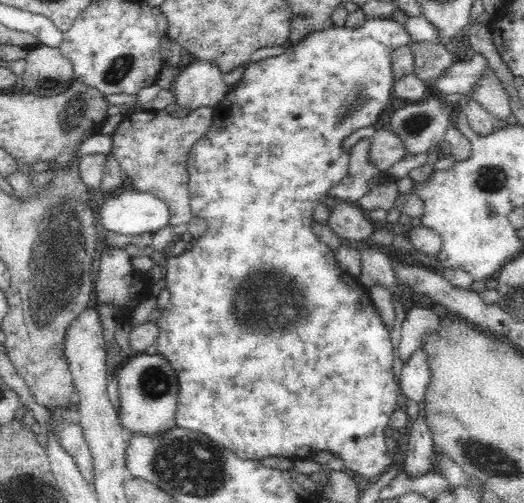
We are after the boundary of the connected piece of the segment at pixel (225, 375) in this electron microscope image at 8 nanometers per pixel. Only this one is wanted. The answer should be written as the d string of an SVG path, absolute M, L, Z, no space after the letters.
M390 16L384 17L368 17L363 24L363 27L357 29L347 29L345 27L335 27L325 29L323 31L315 31L315 33L309 33L308 37L305 37L297 44L292 44L286 49L285 52L277 57L267 57L267 59L261 59L261 61L253 61L245 65L244 74L236 85L231 87L229 93L223 97L223 101L214 108L214 117L211 121L211 127L209 131L189 149L189 155L187 155L187 176L189 176L189 191L191 192L190 206L192 209L192 215L195 217L201 217L207 220L208 228L204 235L199 238L193 239L193 249L191 251L185 251L182 255L174 256L171 253L166 254L164 260L164 276L162 279L162 286L170 291L171 299L165 309L162 310L161 316L156 323L159 333L157 342L157 350L159 354L171 364L172 369L175 371L178 378L178 405L176 411L176 425L185 429L190 429L194 432L204 433L209 436L211 440L216 441L218 444L223 444L225 448L229 449L237 455L237 457L246 460L261 460L264 457L288 457L290 459L297 458L312 458L319 451L329 451L336 457L341 457L344 461L345 468L348 471L354 473L354 476L360 480L362 486L366 486L383 475L395 461L398 461L393 450L392 442L387 438L385 434L385 428L388 426L389 418L397 403L402 402L402 394L399 390L399 384L395 381L395 373L393 373L393 345L391 344L391 338L389 338L389 329L383 325L383 320L379 318L377 312L375 312L375 306L371 302L369 290L360 286L357 277L353 277L346 272L343 272L339 268L336 261L335 252L333 252L325 243L319 242L316 234L313 231L312 225L314 219L312 213L315 206L325 198L325 195L329 189L334 185L337 185L338 181L341 181L348 170L350 160L350 150L343 149L341 147L341 141L348 135L351 135L354 131L360 131L362 128L371 126L377 123L379 115L383 113L385 105L389 103L389 97L391 97L392 87L394 85L394 78L392 73L392 53L395 49L411 46L414 40L410 37L405 24L399 23L399 21L393 20Z

